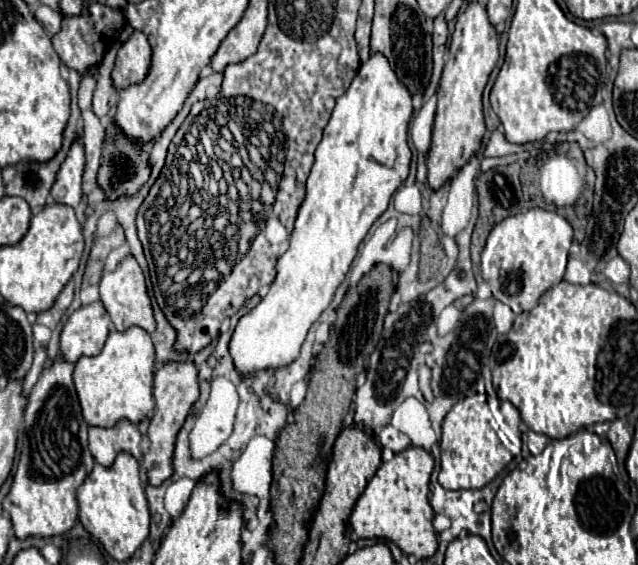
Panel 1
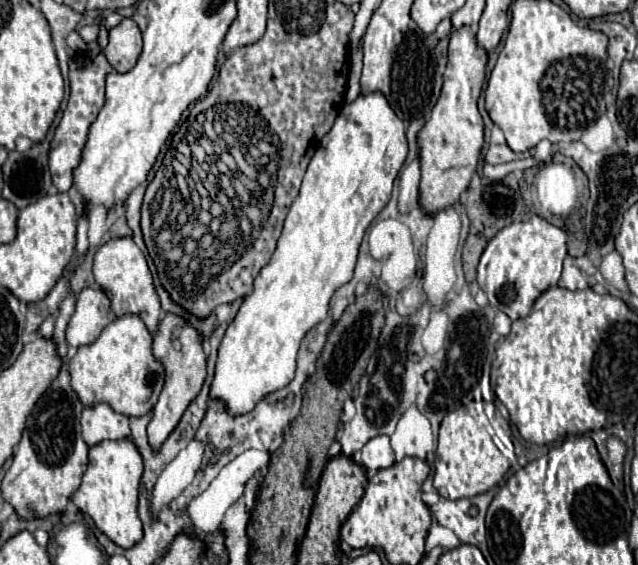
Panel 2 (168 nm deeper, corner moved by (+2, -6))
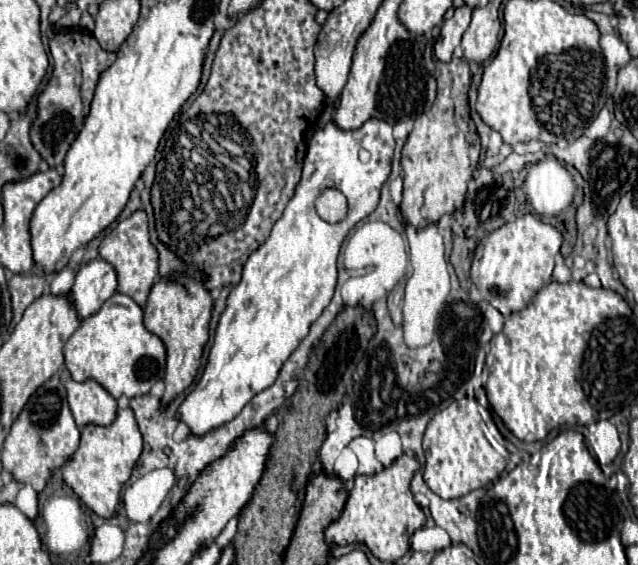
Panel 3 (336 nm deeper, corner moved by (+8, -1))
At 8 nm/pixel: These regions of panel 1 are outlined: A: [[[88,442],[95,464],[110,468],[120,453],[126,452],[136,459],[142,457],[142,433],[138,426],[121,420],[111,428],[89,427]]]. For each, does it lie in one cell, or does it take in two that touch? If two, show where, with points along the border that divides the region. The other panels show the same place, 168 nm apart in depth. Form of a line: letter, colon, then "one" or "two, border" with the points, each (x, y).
A: one

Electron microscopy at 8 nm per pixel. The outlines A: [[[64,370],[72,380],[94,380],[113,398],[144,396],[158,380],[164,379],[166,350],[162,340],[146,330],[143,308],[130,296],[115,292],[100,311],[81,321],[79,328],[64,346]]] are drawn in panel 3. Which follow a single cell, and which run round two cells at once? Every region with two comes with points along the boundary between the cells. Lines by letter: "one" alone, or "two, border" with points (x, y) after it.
A: one

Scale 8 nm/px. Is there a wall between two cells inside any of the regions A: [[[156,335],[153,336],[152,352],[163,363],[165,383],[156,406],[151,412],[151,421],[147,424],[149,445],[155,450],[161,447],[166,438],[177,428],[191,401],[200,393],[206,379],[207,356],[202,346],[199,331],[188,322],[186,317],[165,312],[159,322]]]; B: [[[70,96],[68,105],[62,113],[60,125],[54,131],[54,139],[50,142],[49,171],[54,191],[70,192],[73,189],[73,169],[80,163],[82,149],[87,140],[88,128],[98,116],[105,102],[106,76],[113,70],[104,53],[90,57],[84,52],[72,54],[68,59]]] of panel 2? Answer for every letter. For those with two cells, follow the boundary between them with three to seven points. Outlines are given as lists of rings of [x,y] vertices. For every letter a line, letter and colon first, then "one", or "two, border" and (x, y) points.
A: one
B: one

